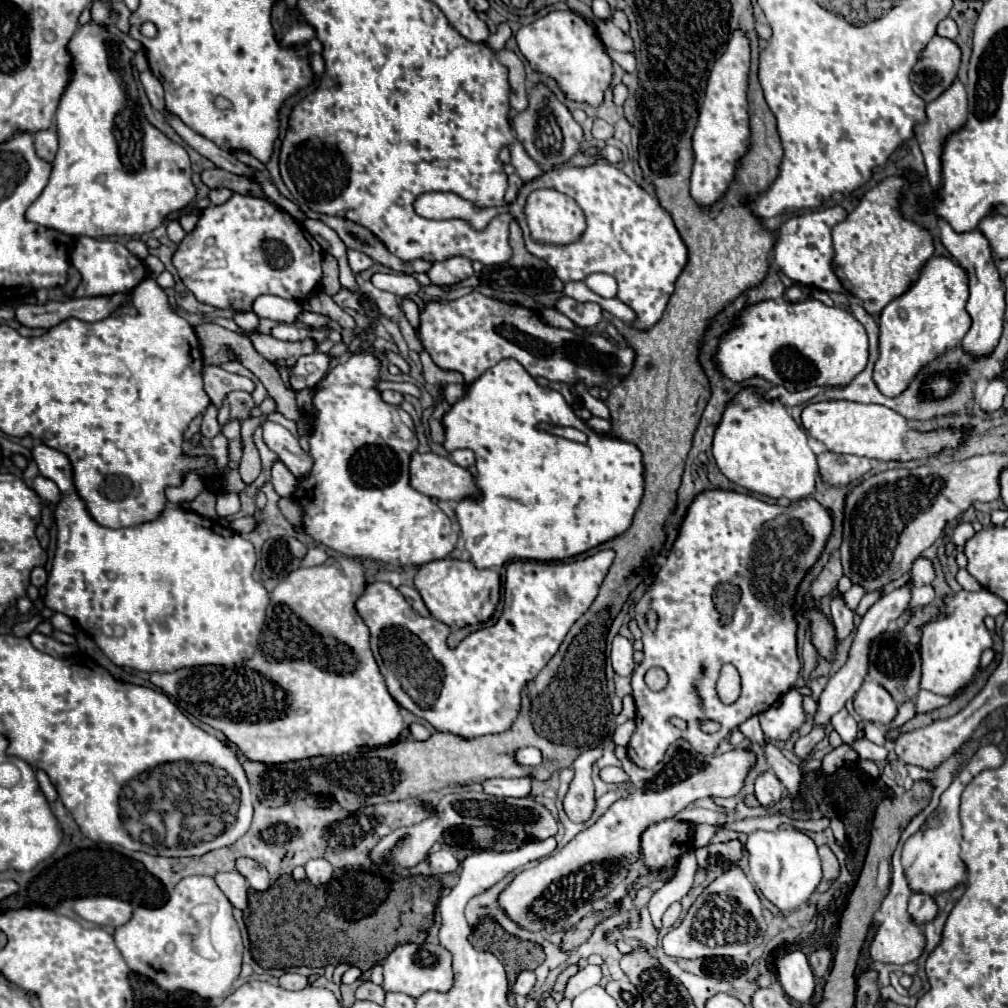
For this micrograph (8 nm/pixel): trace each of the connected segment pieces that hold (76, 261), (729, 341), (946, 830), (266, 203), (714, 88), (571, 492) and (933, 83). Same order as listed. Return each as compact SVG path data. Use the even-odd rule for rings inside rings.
M80 236L72 250L72 264L82 274L82 282L78 286L82 296L104 296L114 292L128 292L132 290L140 280L148 276L146 266L140 258L130 254L124 244L120 242L108 242L108 240L96 240L88 236Z
M814 298L782 304L768 300L742 310L740 324L720 342L716 360L722 374L736 382L762 376L790 392L808 386L844 386L866 366L868 338L864 326L844 308L830 308ZM828 346L834 350L832 356L826 354Z
M994 744L980 746L966 766L956 774L952 784L940 796L940 808L930 814L924 828L910 836L902 850L902 864L908 872L908 882L912 884L914 892L928 892L932 896L942 894L944 890L956 888L966 876L966 864L962 860L962 824L960 824L960 794L968 786L968 782L986 768L998 768L1004 762L1002 752Z
M232 194L232 198L220 206L206 208L200 214L194 232L186 234L186 238L180 242L172 262L186 288L200 302L216 308L230 308L234 312L250 310L254 298L262 294L276 294L302 302L316 290L322 276L322 248L310 236L310 232L270 200L256 200L254 196L240 194Z
M736 30L728 48L718 56L709 71L706 96L694 130L694 166L690 194L700 206L714 204L734 180L738 158L748 150L748 72L750 72L750 40L744 30Z
M502 360L472 382L466 398L458 400L444 416L444 428L444 448L448 452L470 448L476 454L476 482L482 490L482 500L462 500L456 506L460 536L474 566L494 568L518 558L564 560L616 538L632 524L644 490L642 452L630 442L590 430L558 392L538 386L516 360ZM538 422L578 428L588 436L588 442L578 444L540 432L536 428Z
M934 36L912 70L914 94L924 102L932 102L942 96L958 76L960 58L962 50L954 40Z

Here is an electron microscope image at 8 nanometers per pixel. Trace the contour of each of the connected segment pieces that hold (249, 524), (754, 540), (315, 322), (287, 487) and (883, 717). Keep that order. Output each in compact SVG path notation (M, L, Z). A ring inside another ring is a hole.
M240 518L240 520L232 520L230 522L230 530L238 532L238 534L246 534L254 528L254 520L252 518Z
M704 490L690 502L666 564L658 570L650 588L636 604L634 618L638 620L644 642L644 660L632 674L636 732L628 744L628 756L636 766L644 770L654 768L664 758L668 744L678 738L688 740L700 754L714 754L718 744L730 736L734 728L738 728L746 718L770 708L796 684L800 672L800 660L796 654L796 594L808 570L822 556L832 528L834 522L830 510L816 500L796 500L788 506L778 506L734 490ZM718 582L730 582L740 588L740 602L732 614L732 622L726 626L718 624L720 614L712 602L712 592ZM648 610L656 612L658 616L656 632L646 626ZM724 664L734 664L742 678L742 694L734 704L724 704L716 694L716 680ZM652 666L660 666L668 674L668 686L660 692L652 692L644 682L644 674ZM672 716L686 720L688 730L682 732L674 726L668 726ZM702 718L720 722L720 730L716 734L704 734L698 726L698 720Z
M300 312L300 316L298 316L298 322L306 324L306 326L324 326L324 324L328 324L328 326L332 326L334 330L340 330L336 322L332 322L332 320L330 320L330 318L326 318L326 316L314 314L314 312Z
M274 460L270 476L272 476L270 482L272 482L274 490L278 492L278 496L292 496L292 492L296 488L296 476L288 470L288 466L284 462Z
M864 680L854 696L854 710L874 724L888 724L896 716L896 706L892 696L872 680Z

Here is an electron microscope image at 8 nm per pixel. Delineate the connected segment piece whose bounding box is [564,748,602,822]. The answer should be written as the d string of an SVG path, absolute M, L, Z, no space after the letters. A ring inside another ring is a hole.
M592 748L582 752L572 768L574 768L574 780L570 784L570 790L564 798L564 812L572 822L586 822L594 808L596 808L596 798L594 798L594 786L592 786L592 766L594 762L602 756L602 748Z

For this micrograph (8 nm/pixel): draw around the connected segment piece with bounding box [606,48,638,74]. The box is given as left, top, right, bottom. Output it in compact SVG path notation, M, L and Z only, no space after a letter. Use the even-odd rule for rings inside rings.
M606 48L606 52L608 52L608 56L610 56L614 62L618 62L628 74L636 72L638 60L636 60L636 54L634 54L634 52L616 52L616 50L610 50L610 48Z

